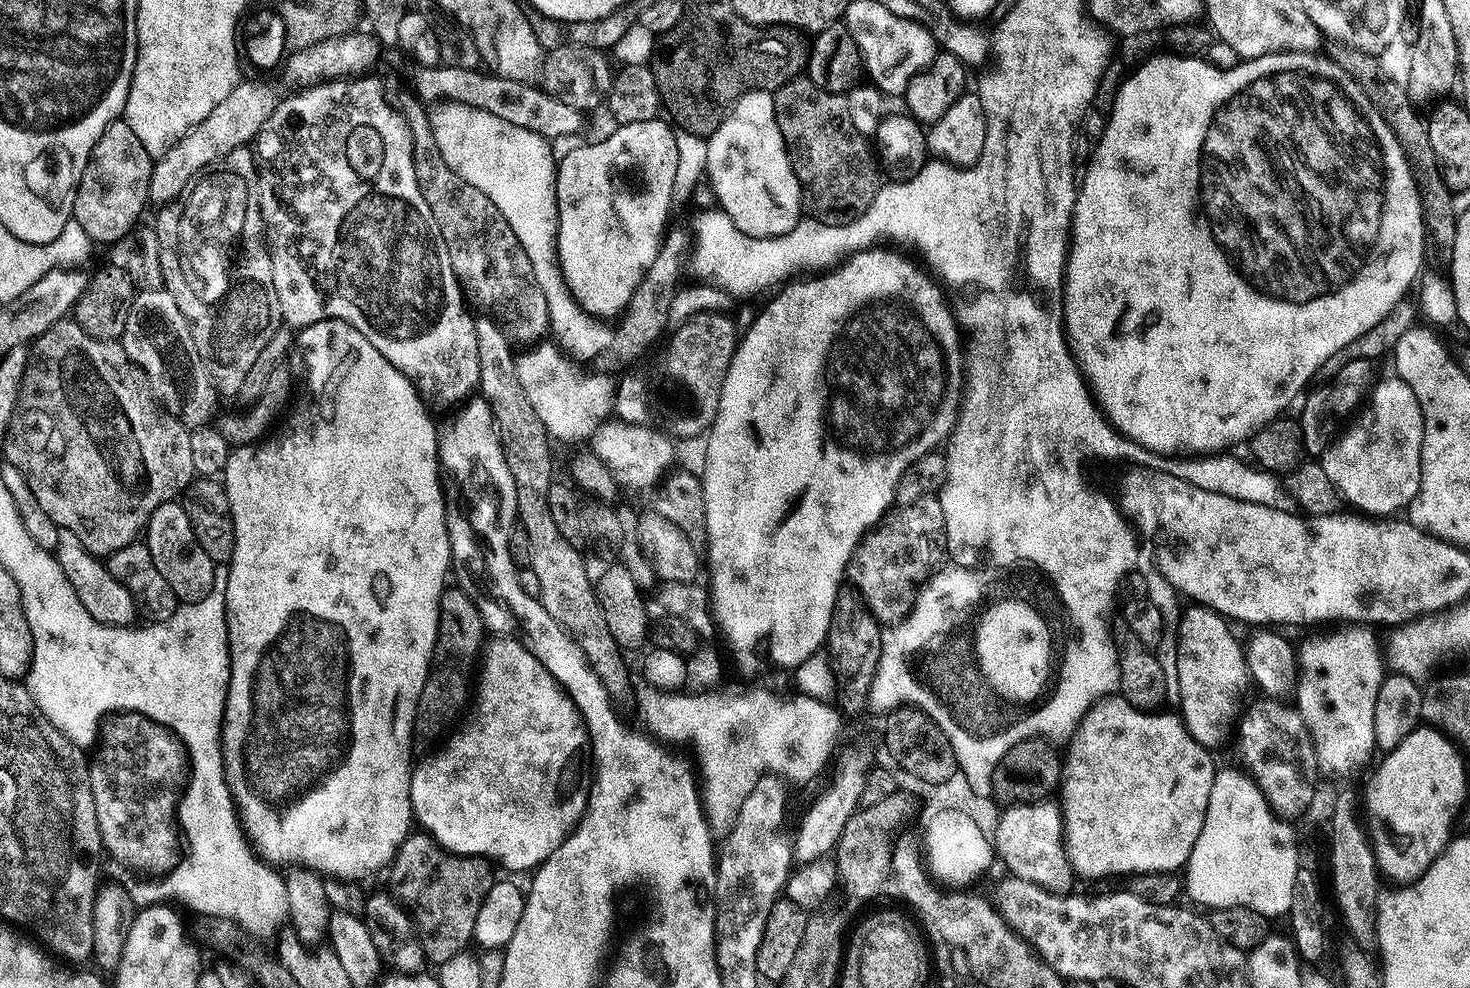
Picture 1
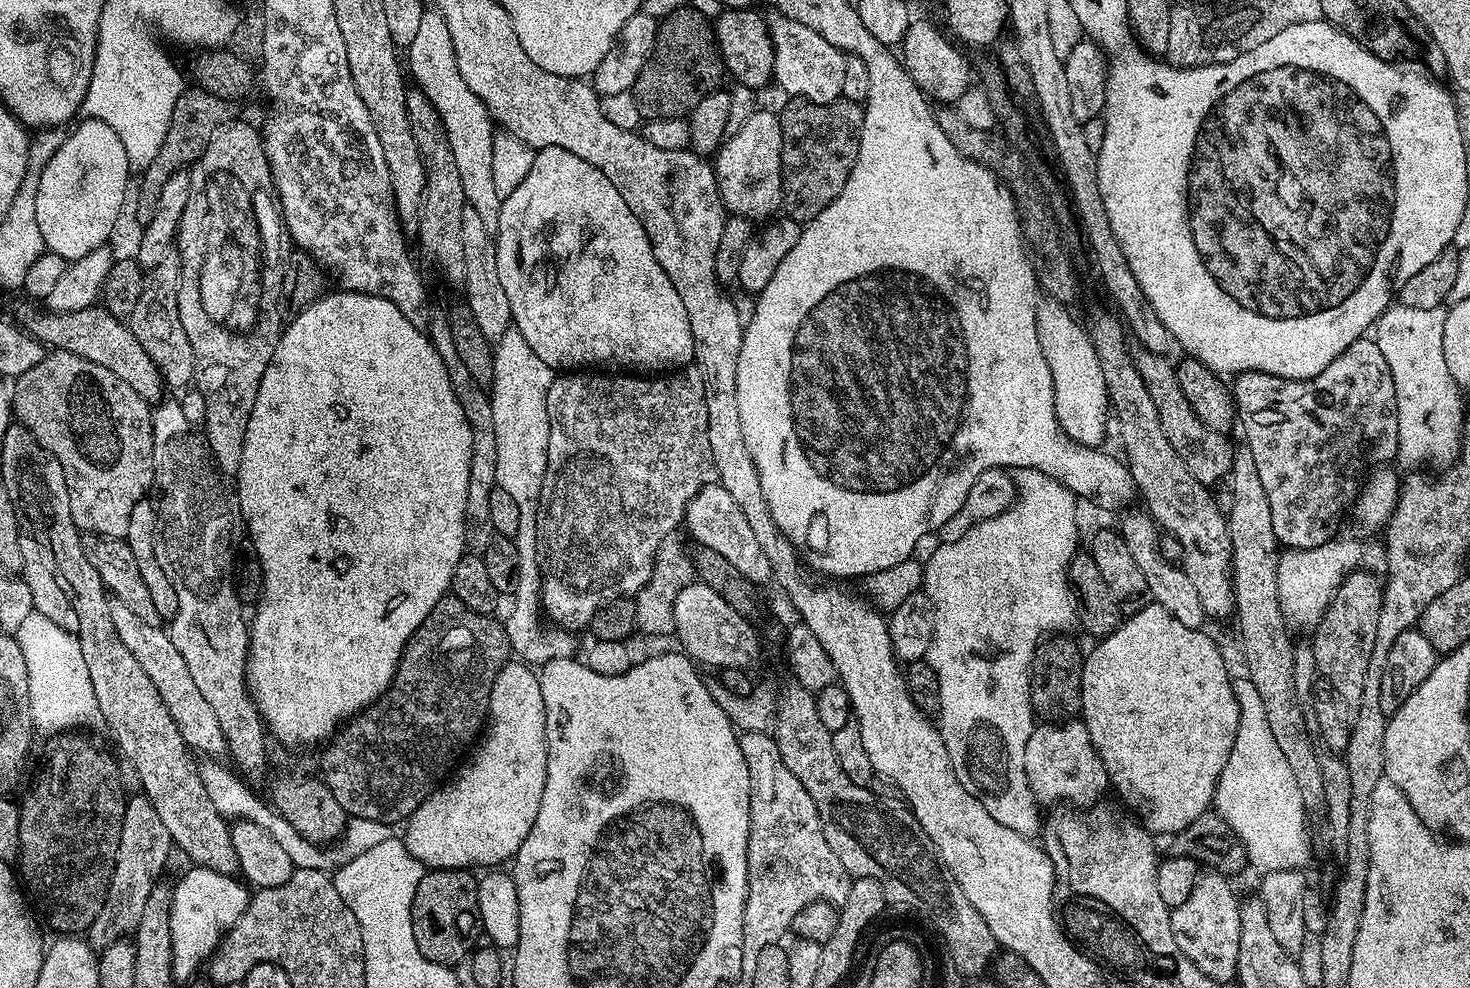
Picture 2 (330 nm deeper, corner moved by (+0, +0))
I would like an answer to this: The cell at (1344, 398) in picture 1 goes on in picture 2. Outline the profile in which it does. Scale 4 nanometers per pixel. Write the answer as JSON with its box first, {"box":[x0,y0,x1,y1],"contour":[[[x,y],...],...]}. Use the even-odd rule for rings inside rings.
{"box":[1234,338,1400,549],"contour":[[[1361,338],[1355,340],[1342,354],[1338,354],[1338,358],[1334,358],[1334,362],[1330,362],[1330,366],[1322,370],[1322,374],[1309,380],[1291,380],[1265,372],[1242,372],[1235,377],[1235,380],[1234,399],[1238,424],[1239,427],[1244,427],[1243,443],[1250,450],[1250,454],[1254,454],[1254,463],[1258,465],[1258,479],[1262,481],[1262,487],[1266,490],[1266,498],[1270,498],[1270,514],[1274,522],[1277,542],[1285,549],[1322,546],[1339,533],[1336,531],[1340,528],[1340,515],[1347,508],[1349,511],[1353,507],[1356,497],[1360,494],[1366,473],[1377,466],[1392,462],[1388,460],[1395,461],[1400,450],[1398,446],[1398,402],[1394,394],[1394,378],[1390,374],[1390,366],[1386,366],[1386,358],[1382,358],[1382,350],[1378,350],[1375,339]]]}

